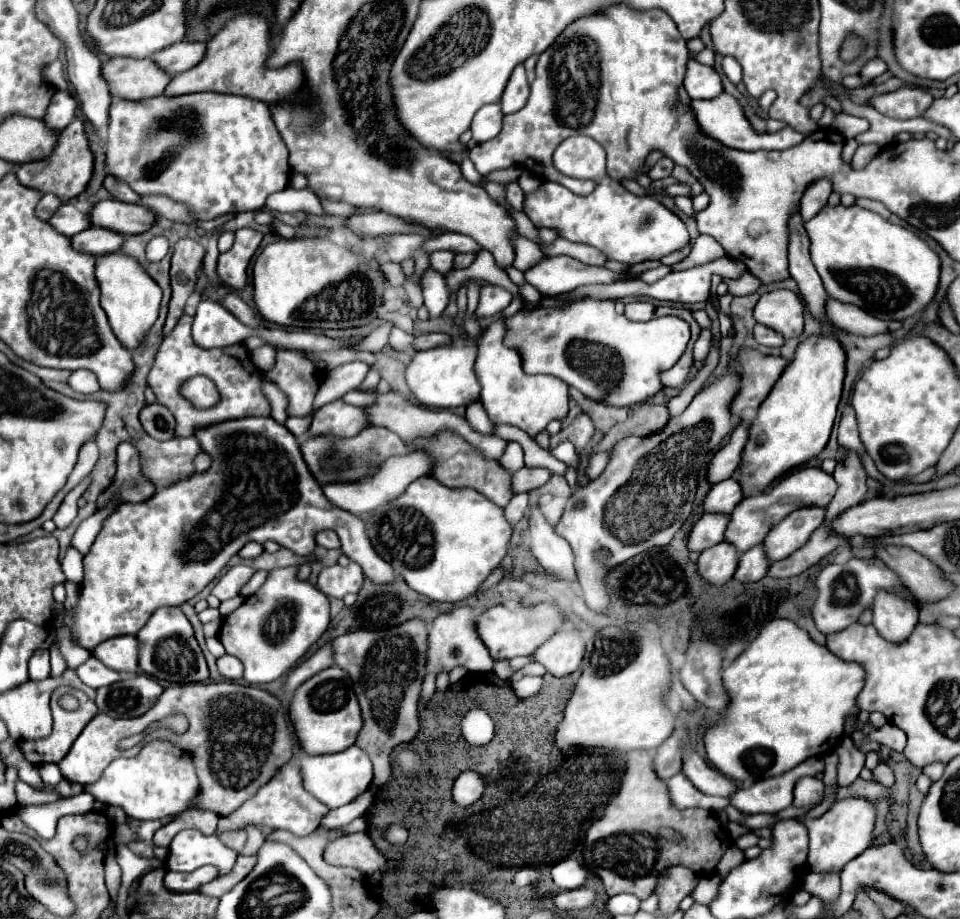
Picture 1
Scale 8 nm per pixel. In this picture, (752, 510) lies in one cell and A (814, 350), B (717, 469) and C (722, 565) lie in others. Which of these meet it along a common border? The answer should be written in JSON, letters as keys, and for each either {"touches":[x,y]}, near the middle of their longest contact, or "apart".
{"A":{"touches":[765,489]},"B":"apart","C":{"touches":[732,545]}}

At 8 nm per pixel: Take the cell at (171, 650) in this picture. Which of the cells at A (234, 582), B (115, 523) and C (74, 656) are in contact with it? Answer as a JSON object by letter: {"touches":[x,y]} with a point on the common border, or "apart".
{"A":"apart","B":{"touches":[154,612]},"C":"apart"}

